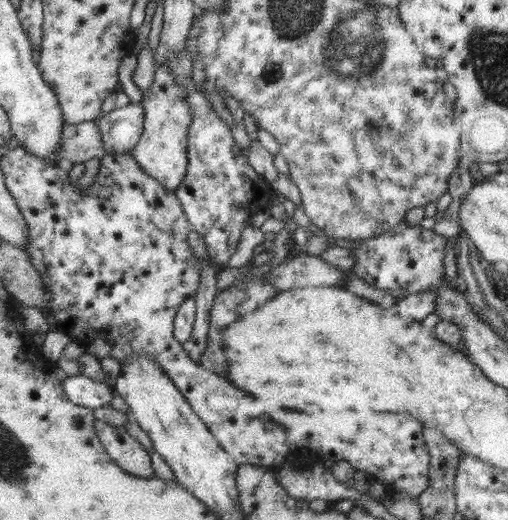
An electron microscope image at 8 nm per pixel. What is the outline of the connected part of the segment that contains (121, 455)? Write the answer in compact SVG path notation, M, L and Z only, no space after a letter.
M95 420L94 429L103 448L117 466L138 477L149 479L154 476L150 454L125 428Z

